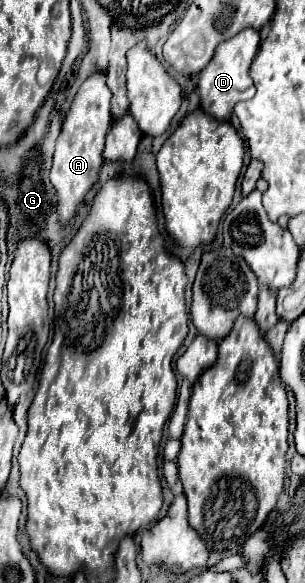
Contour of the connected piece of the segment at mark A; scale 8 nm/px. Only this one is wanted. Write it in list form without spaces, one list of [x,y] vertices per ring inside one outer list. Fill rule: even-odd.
[[[97,72],[95,76],[89,76],[81,88],[77,90],[71,108],[63,120],[61,134],[57,138],[53,166],[51,166],[51,184],[57,190],[59,198],[59,222],[65,226],[77,212],[77,206],[83,202],[85,194],[91,190],[91,186],[99,178],[99,168],[103,164],[103,144],[105,134],[111,126],[113,114],[111,114],[111,92],[105,84],[105,72]]]

